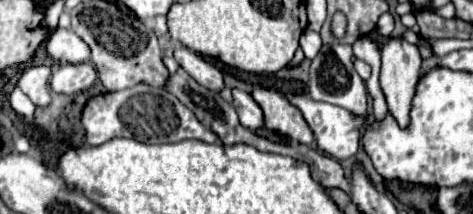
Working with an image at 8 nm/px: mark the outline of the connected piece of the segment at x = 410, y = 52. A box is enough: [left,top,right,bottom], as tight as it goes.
[380,38,422,124]

